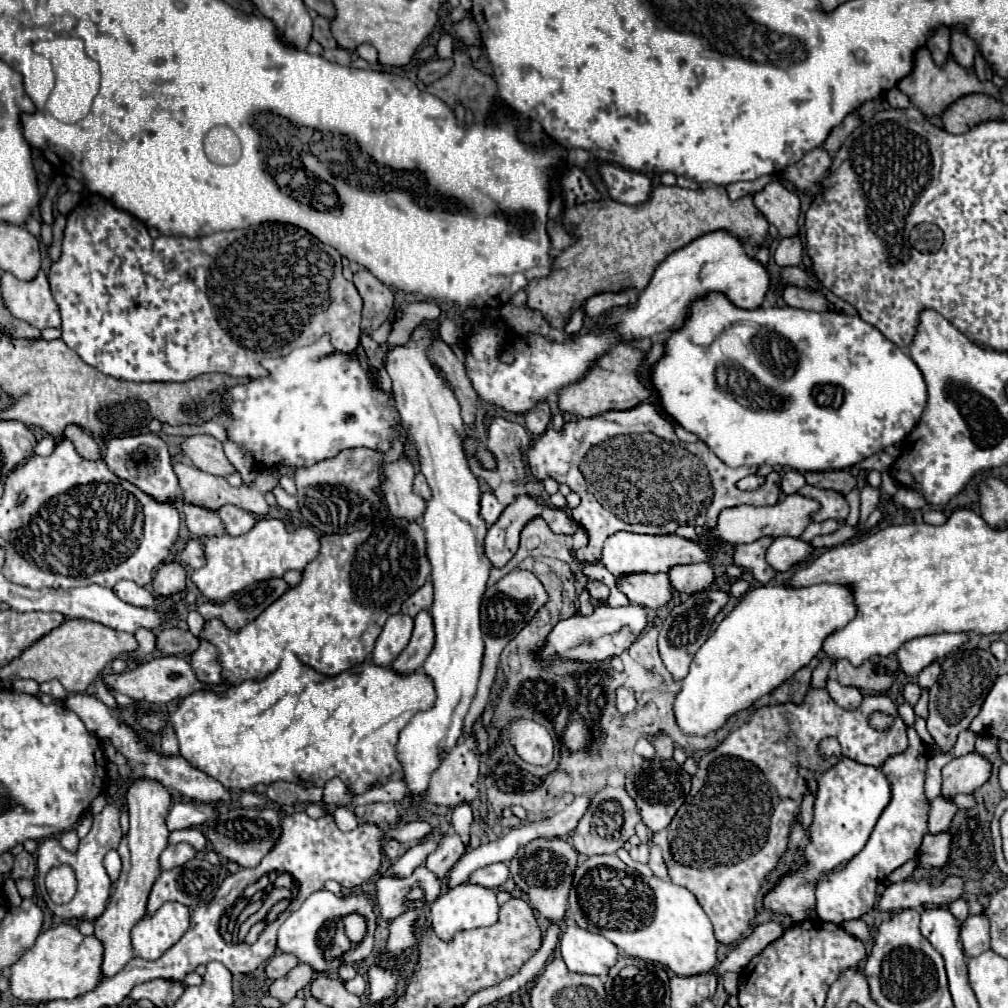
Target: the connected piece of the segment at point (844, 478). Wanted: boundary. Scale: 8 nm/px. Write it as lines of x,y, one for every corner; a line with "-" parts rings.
831,471
831,473
805,473
809,485
819,489
833,489
841,495
847,495
857,481
847,471

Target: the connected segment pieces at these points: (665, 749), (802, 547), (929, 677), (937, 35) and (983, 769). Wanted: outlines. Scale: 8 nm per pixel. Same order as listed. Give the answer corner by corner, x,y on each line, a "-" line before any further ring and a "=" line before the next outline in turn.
657,737
657,741
651,741
651,743
657,749
657,755
661,759
671,759
673,757
675,745
673,745
673,741
669,741
669,737
=
777,537
767,549
767,563
775,571
787,571
813,553
813,547
795,537
=
931,663
929,667
925,667
925,669
917,675
917,685
919,685
921,689
929,689
929,687
937,681
939,671
941,671
939,663
=
943,25
929,37
927,39
927,49
931,51
937,65
943,65
949,57
949,27
=
969,753
965,757
953,757
941,769
941,797
953,799
959,793
973,793
991,775
991,763
979,753

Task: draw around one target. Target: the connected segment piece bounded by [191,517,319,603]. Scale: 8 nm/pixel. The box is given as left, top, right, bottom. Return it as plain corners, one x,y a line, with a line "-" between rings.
265,517
257,521
257,525
245,533
245,537
209,537
203,551
205,565
191,573
191,583
207,601
223,603
255,581
283,577
289,569
303,571
305,565
319,553
319,537
309,527
297,527
295,533
289,533
285,529
285,521

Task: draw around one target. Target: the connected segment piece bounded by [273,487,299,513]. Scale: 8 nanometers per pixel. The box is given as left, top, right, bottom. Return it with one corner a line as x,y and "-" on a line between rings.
275,487
273,489
273,495
277,497
277,505
281,509
285,509
287,513
297,513
299,511
299,505
297,505
297,499
293,495
287,495
281,487

